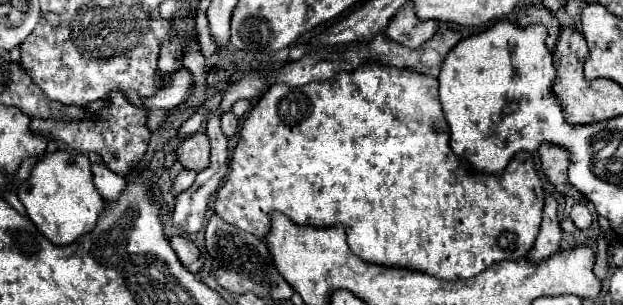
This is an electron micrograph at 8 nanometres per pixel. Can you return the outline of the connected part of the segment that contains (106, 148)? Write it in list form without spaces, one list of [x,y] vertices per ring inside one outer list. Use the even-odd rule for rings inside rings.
[[[110,93],[108,99],[112,101],[112,105],[110,105],[110,109],[100,111],[102,121],[98,121],[98,123],[92,123],[92,121],[66,123],[66,121],[52,121],[52,119],[48,119],[48,121],[32,119],[30,131],[38,133],[38,135],[44,133],[46,137],[66,141],[70,149],[78,153],[98,153],[98,155],[102,155],[102,161],[110,171],[114,171],[118,175],[126,175],[130,171],[130,167],[136,167],[144,159],[144,153],[148,149],[150,131],[146,131],[146,127],[144,127],[146,111],[130,105],[122,93]]]

